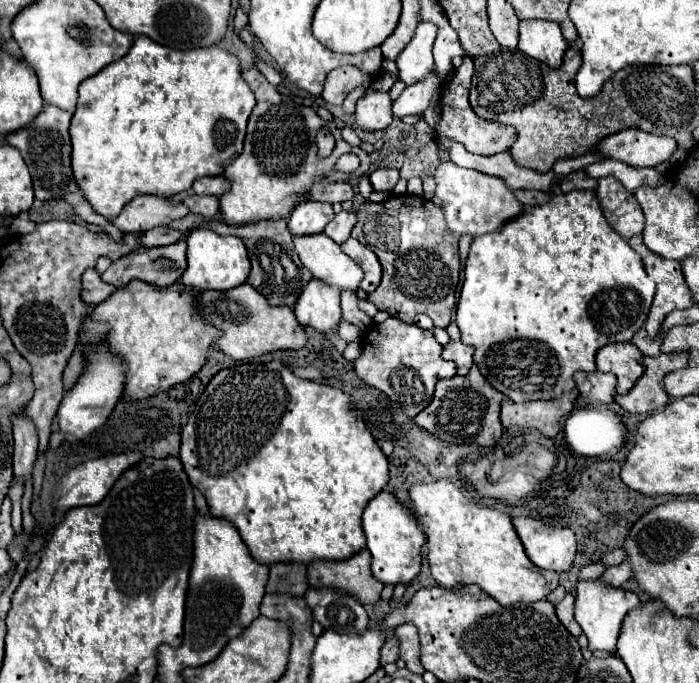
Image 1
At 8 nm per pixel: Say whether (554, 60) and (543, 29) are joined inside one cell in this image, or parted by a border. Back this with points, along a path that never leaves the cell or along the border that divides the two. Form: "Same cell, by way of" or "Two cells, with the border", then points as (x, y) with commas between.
Same cell, by way of (551, 40)

